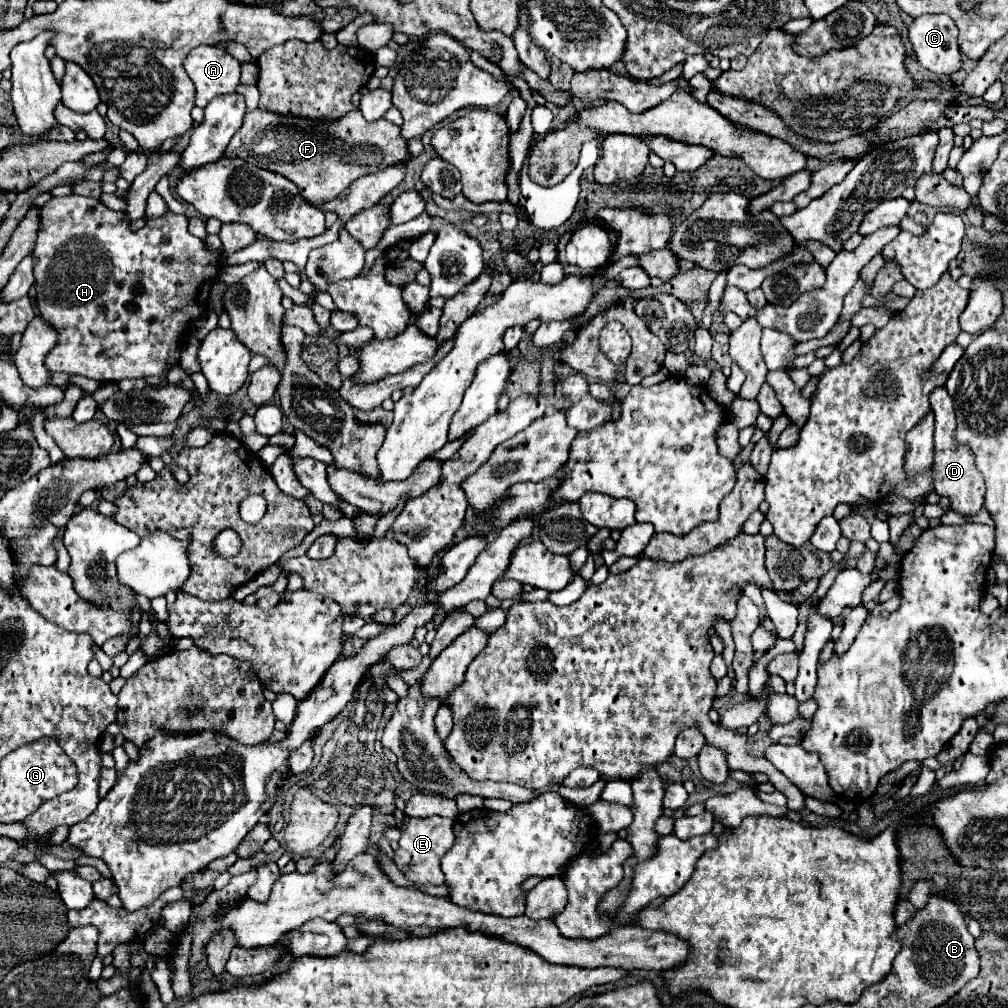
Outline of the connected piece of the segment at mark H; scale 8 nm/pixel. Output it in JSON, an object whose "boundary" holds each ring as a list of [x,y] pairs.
{"boundary":[[[63,196],[53,198],[41,208],[41,232],[37,236],[37,244],[33,248],[35,256],[35,282],[37,282],[37,310],[39,314],[53,324],[59,330],[59,344],[47,354],[45,364],[51,372],[67,372],[67,374],[79,374],[85,378],[101,380],[101,382],[119,382],[123,378],[147,378],[147,376],[159,376],[163,378],[169,372],[169,356],[177,350],[181,350],[183,342],[183,330],[185,336],[193,330],[195,322],[207,314],[207,300],[209,290],[213,282],[217,282],[217,276],[221,272],[221,252],[207,248],[207,244],[187,230],[187,216],[179,216],[169,212],[169,216],[163,218],[147,218],[145,228],[133,232],[131,220],[125,216],[125,212],[115,212],[107,208],[101,200],[85,198],[85,196]]]}

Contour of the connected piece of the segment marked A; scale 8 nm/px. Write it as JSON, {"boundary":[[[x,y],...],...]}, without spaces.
{"boundary":[[[197,46],[185,58],[185,70],[197,88],[195,104],[205,108],[215,96],[235,92],[241,64],[221,46]]]}

